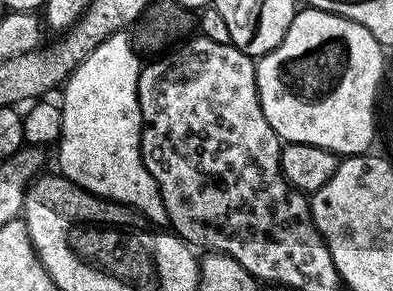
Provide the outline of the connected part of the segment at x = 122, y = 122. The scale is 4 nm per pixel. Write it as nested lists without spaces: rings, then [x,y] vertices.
[[[126,32],[114,33],[105,43],[101,43],[85,60],[77,66],[62,86],[63,130],[57,142],[59,149],[58,172],[106,201],[116,201],[119,205],[128,205],[136,213],[147,218],[153,225],[160,227],[168,224],[165,203],[161,199],[161,191],[149,175],[143,162],[139,140],[143,130],[141,107],[139,106],[139,70],[140,54],[131,46],[131,38]]]

